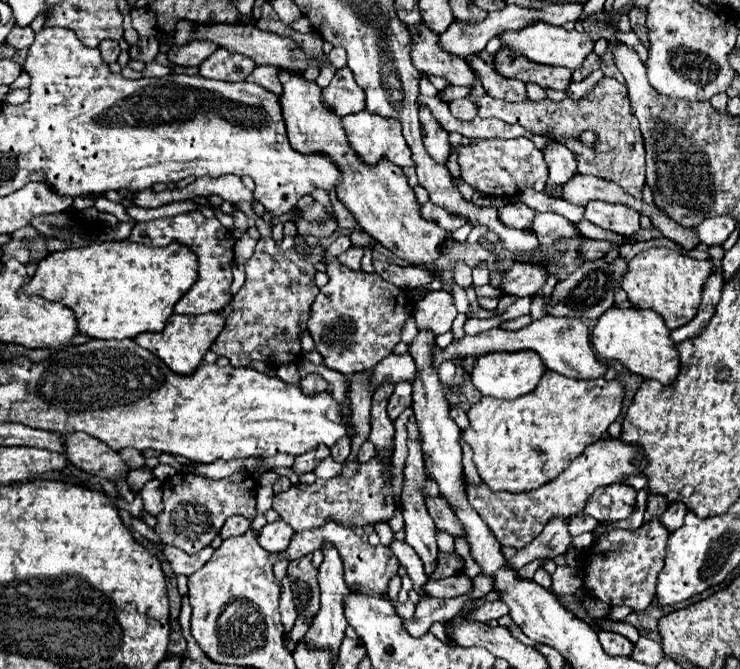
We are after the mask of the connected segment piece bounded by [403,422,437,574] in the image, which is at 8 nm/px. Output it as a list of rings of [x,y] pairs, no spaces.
[[[413,422],[407,424],[407,460],[405,460],[405,482],[403,482],[403,516],[405,516],[405,540],[415,548],[415,552],[419,552],[427,574],[431,574],[431,568],[435,568],[435,552],[437,552],[437,544],[435,544],[435,524],[425,508],[425,496],[423,496],[423,458],[419,452],[419,442],[417,442],[417,426]]]

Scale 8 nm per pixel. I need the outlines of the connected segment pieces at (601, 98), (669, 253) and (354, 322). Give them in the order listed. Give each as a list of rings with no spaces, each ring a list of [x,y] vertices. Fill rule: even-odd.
[[[603,78],[597,86],[583,96],[581,100],[571,100],[569,96],[561,102],[543,98],[543,100],[523,100],[509,102],[497,100],[491,96],[483,96],[477,100],[481,118],[497,118],[507,124],[519,124],[529,132],[547,134],[565,144],[577,160],[579,174],[595,174],[607,182],[615,182],[633,198],[643,198],[645,186],[645,146],[641,136],[641,126],[637,116],[633,114],[627,88],[619,84],[615,78]],[[583,132],[595,132],[595,142],[591,146],[583,144],[579,136]]]
[[[649,248],[629,260],[629,270],[621,286],[627,292],[633,306],[641,310],[651,308],[659,312],[667,328],[675,330],[695,318],[701,304],[701,290],[709,274],[711,274],[711,264],[707,260],[705,262],[693,260],[669,248]]]
[[[325,254],[323,262],[327,262],[327,274],[329,282],[321,288],[321,294],[317,294],[313,306],[311,306],[311,316],[307,322],[307,328],[315,340],[315,350],[323,356],[323,364],[331,370],[337,370],[345,376],[351,376],[355,372],[371,370],[383,356],[389,356],[401,340],[401,330],[405,322],[413,316],[413,302],[407,298],[407,292],[385,282],[379,274],[367,274],[363,270],[349,270],[343,268],[335,258],[329,262],[329,256]]]

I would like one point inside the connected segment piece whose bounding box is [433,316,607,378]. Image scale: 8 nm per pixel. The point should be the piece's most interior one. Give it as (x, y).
(563, 343)

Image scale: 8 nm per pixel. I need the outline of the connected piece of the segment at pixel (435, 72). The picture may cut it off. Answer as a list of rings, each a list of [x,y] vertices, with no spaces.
[[[419,22],[417,26],[409,26],[409,30],[413,36],[411,60],[419,72],[429,76],[441,76],[453,86],[471,88],[475,84],[477,76],[469,68],[469,64],[463,58],[443,52],[437,46],[437,34],[427,30],[423,22]]]

